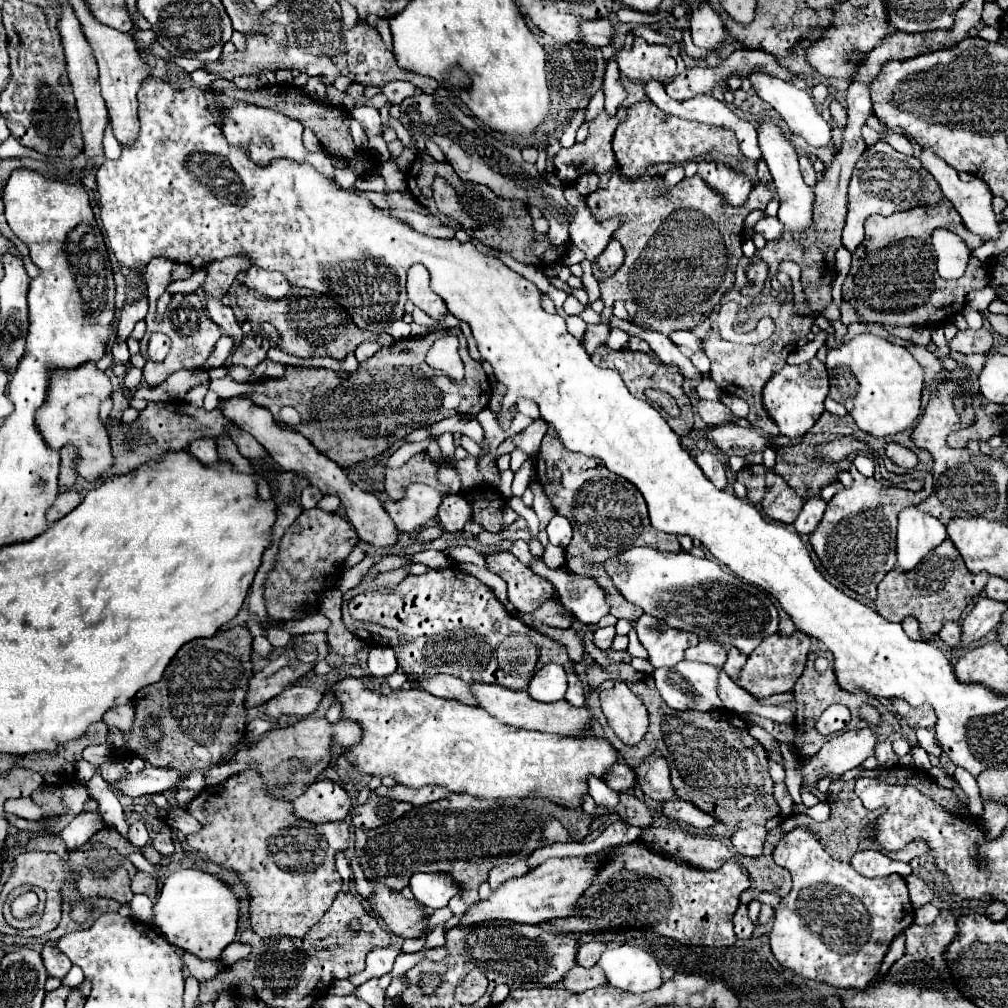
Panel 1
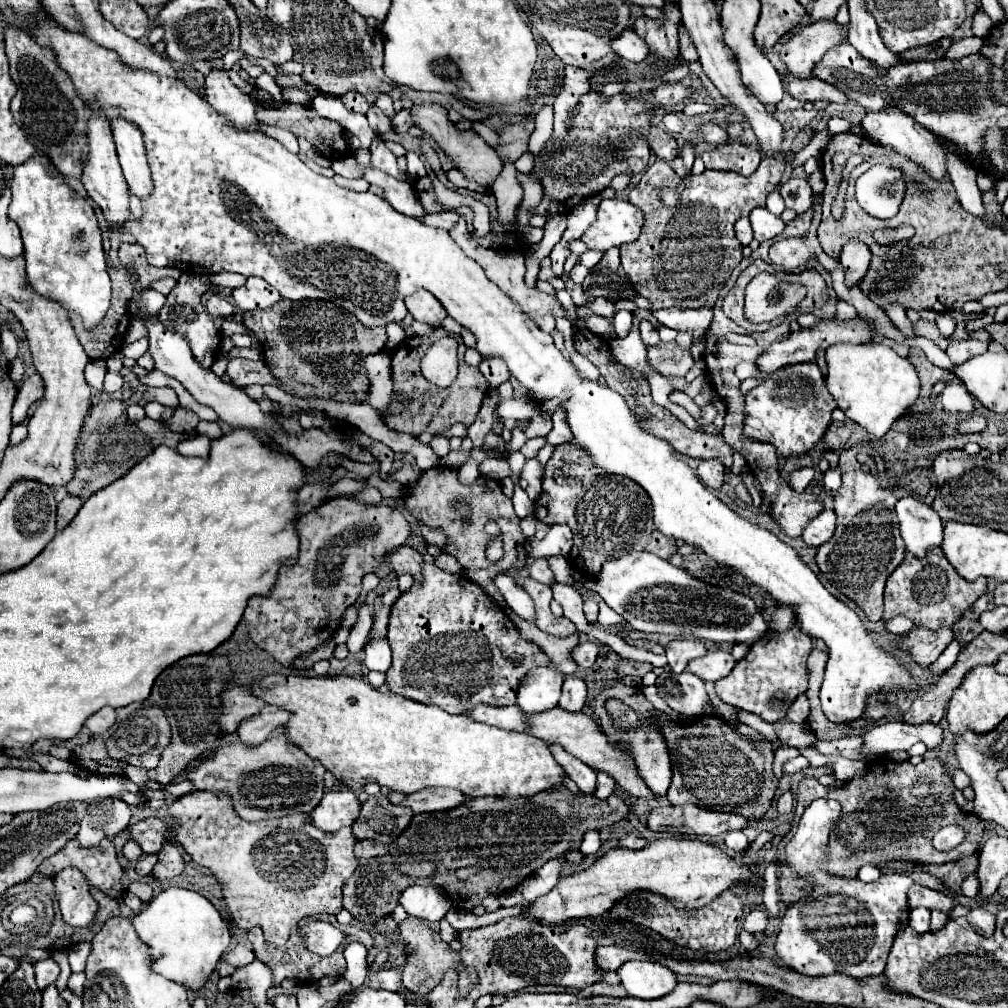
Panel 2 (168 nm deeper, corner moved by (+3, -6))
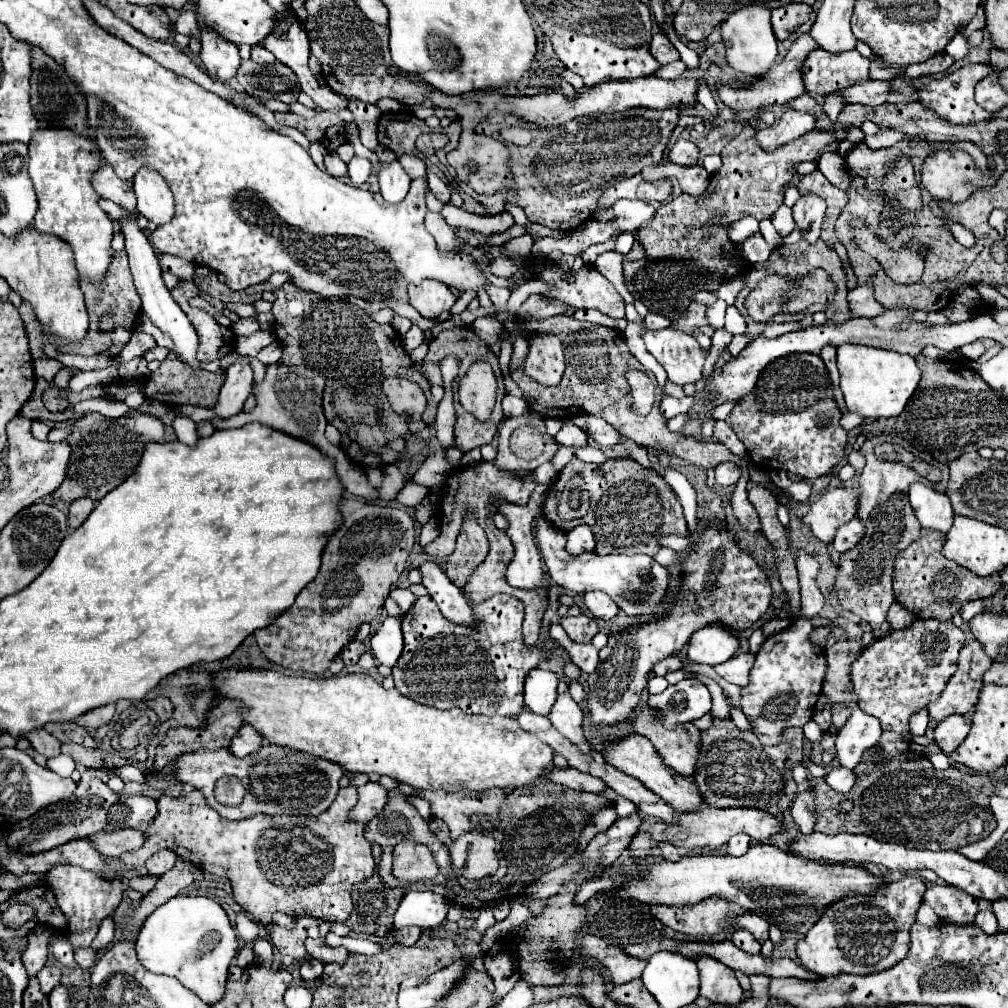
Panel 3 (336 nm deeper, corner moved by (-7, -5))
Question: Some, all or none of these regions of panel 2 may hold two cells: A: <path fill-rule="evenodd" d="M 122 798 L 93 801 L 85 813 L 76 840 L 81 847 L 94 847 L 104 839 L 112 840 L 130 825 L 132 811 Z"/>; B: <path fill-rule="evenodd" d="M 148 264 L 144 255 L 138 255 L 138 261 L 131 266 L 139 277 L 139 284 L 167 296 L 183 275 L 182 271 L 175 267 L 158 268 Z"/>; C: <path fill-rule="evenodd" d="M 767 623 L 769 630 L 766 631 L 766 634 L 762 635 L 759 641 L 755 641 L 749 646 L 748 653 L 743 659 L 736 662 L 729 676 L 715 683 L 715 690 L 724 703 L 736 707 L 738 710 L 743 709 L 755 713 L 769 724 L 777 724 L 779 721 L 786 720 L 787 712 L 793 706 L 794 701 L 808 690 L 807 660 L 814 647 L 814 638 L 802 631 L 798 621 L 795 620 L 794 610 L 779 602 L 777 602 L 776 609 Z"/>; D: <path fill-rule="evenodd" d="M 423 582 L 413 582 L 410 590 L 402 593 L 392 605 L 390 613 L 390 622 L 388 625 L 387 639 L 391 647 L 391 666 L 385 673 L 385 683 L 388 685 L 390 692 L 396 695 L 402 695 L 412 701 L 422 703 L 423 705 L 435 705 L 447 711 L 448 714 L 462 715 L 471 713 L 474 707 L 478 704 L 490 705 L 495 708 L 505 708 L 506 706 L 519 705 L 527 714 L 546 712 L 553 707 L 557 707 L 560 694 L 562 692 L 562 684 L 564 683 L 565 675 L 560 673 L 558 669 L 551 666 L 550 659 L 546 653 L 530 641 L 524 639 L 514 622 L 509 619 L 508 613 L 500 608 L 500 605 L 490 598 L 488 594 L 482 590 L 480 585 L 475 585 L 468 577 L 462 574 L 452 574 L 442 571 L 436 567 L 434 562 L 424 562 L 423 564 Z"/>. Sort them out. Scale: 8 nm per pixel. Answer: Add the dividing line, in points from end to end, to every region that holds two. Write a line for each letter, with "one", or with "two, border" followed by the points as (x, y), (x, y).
A: one
B: two, border (176, 280), (170, 276), (163, 276), (153, 280), (149, 286)
C: two, border (795, 620), (786, 630), (769, 630)
D: two, border (550, 666), (540, 665), (531, 667), (525, 673), (519, 681), (516, 690), (516, 703)

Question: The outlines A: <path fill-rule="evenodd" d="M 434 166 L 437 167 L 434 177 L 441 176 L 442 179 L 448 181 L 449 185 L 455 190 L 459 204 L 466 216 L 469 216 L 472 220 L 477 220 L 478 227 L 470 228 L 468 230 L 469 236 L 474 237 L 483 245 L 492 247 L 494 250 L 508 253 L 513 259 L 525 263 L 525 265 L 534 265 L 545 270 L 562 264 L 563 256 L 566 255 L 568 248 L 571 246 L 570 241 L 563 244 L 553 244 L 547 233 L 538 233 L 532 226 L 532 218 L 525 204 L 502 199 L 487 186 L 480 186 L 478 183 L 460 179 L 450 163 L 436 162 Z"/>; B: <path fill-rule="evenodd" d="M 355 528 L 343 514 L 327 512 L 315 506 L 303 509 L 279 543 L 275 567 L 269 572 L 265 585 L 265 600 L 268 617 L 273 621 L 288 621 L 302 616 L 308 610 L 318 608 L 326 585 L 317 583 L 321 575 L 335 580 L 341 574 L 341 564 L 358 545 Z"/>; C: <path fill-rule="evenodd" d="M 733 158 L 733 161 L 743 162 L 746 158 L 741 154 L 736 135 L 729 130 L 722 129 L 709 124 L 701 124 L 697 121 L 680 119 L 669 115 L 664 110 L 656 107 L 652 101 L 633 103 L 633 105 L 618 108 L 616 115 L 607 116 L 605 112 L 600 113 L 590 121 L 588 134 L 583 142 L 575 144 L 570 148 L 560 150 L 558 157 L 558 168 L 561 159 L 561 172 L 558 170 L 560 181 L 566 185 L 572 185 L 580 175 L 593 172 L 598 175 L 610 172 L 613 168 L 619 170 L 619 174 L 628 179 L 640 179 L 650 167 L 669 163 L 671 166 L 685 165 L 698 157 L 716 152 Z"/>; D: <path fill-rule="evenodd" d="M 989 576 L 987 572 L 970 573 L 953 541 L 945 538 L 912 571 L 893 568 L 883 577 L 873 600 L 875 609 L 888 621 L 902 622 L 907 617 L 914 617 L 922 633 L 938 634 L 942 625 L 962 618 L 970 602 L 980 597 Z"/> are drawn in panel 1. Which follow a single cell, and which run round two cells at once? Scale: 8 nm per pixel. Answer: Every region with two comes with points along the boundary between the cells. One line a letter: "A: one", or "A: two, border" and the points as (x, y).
A: one
B: one
C: two, border (626, 109), (625, 117), (616, 125), (611, 138), (611, 150), (615, 157), (617, 168)
D: one

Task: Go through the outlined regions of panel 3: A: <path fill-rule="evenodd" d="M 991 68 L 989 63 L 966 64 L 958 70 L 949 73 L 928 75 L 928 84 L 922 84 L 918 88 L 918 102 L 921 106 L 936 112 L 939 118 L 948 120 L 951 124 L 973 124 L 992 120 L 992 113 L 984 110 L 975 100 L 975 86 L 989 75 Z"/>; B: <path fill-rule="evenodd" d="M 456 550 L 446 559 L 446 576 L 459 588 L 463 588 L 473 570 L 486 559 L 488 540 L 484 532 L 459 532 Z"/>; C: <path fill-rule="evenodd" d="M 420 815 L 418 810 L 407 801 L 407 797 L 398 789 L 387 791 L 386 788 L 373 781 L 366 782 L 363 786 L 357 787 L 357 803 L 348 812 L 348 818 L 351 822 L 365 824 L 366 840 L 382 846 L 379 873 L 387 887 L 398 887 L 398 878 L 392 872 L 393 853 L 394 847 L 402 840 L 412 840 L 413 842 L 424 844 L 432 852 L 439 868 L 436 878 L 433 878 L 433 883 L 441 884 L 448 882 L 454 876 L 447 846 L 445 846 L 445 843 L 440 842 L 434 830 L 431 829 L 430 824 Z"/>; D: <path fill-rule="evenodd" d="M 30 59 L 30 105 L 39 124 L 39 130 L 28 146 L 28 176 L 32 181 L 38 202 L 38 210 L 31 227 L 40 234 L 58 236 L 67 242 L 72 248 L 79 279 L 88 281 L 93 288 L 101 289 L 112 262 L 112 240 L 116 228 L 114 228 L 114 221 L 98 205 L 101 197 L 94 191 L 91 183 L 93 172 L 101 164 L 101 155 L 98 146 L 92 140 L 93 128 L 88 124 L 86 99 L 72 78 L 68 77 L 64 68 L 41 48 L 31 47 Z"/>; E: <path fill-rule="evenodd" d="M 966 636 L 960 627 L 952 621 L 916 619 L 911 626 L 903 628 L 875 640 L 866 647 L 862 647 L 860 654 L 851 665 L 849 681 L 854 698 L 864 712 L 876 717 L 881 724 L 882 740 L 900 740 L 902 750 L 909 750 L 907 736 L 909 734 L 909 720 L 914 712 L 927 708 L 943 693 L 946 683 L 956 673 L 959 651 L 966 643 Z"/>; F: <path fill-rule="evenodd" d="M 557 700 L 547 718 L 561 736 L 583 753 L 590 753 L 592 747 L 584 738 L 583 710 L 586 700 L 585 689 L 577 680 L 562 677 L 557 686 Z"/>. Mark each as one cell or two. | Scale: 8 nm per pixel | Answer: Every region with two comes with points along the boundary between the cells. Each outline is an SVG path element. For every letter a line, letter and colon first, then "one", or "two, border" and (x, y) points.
A: one
B: one
C: two, border (389, 791), (386, 795), (386, 802), (381, 809), (365, 824)
D: two, border (39, 129), (65, 128), (91, 138)
E: one
F: two, border (568, 680), (568, 693), (583, 706)

